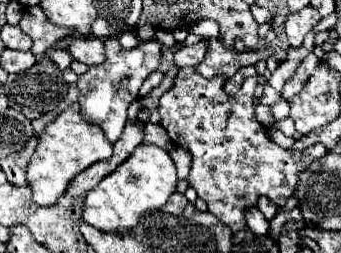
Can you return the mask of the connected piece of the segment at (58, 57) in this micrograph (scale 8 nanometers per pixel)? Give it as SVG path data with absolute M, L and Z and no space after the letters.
M53 49L53 51L49 51L49 57L57 65L61 65L61 69L67 69L73 63L73 57L71 57L71 53L67 49Z

